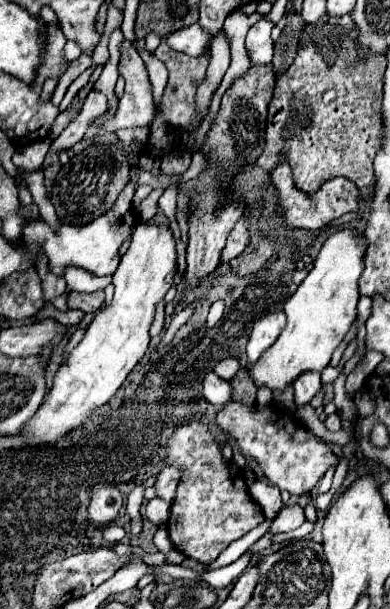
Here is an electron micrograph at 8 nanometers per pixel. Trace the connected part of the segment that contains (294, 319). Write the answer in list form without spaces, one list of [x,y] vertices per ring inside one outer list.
[[[339,230],[331,234],[309,276],[299,284],[297,292],[285,302],[287,326],[283,328],[277,342],[261,356],[259,362],[247,368],[247,374],[253,378],[255,386],[279,390],[283,392],[287,386],[295,382],[303,372],[321,372],[329,360],[333,350],[341,344],[347,330],[357,318],[357,300],[359,288],[357,280],[363,272],[363,244],[365,240],[353,230]]]

